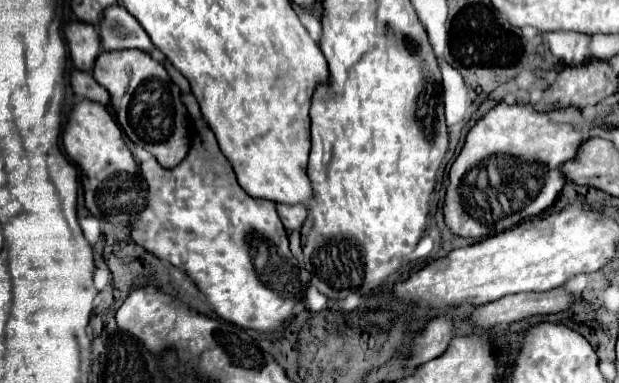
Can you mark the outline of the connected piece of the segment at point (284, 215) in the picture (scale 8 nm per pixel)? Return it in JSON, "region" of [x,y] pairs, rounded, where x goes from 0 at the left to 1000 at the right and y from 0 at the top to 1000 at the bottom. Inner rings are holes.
{"region":[[[446,533],[449,564],[456,585],[468,601],[485,601],[488,580],[494,574],[494,538],[491,533]]]}

